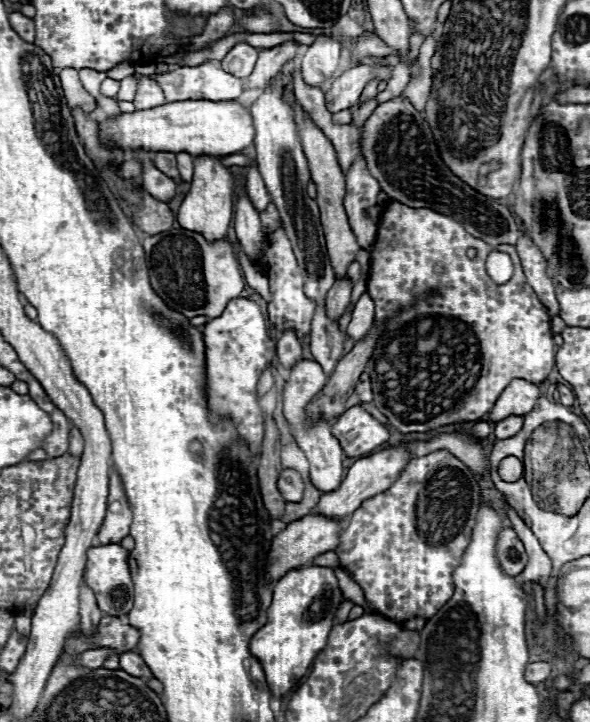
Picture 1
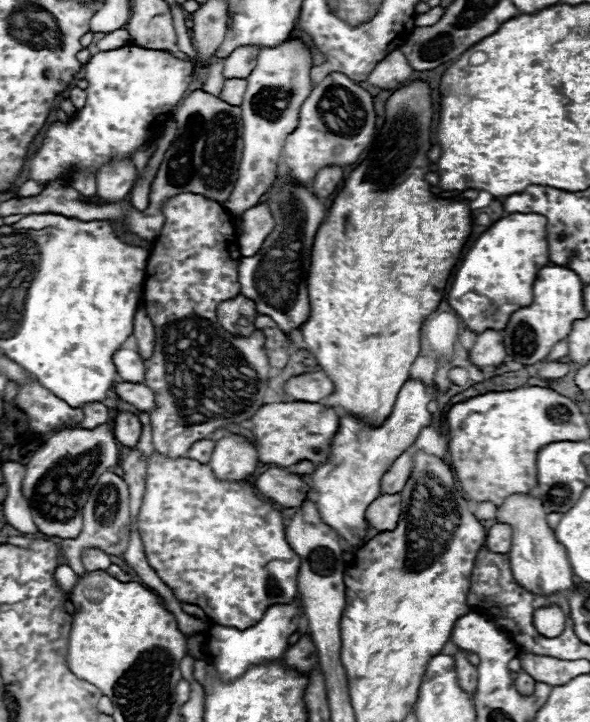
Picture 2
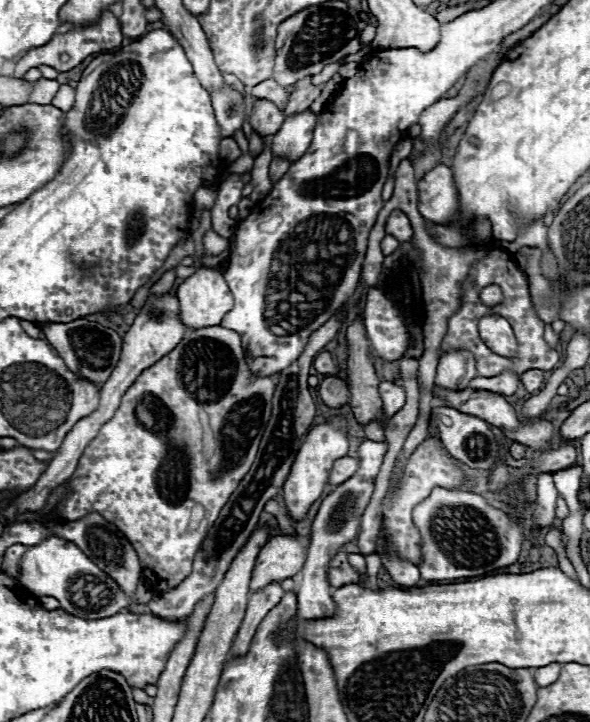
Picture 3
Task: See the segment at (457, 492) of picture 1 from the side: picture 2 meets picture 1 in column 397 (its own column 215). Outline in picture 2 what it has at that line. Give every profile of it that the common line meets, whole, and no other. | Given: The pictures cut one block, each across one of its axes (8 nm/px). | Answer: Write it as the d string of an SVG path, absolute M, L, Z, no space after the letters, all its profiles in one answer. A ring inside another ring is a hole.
M152 454L146 470L146 492L138 514L138 530L146 548L150 566L160 580L172 588L182 602L196 604L216 624L250 628L258 624L264 612L274 604L290 604L298 598L298 554L288 546L282 514L256 498L252 484L218 482L208 464L198 464L190 458L170 460Z

